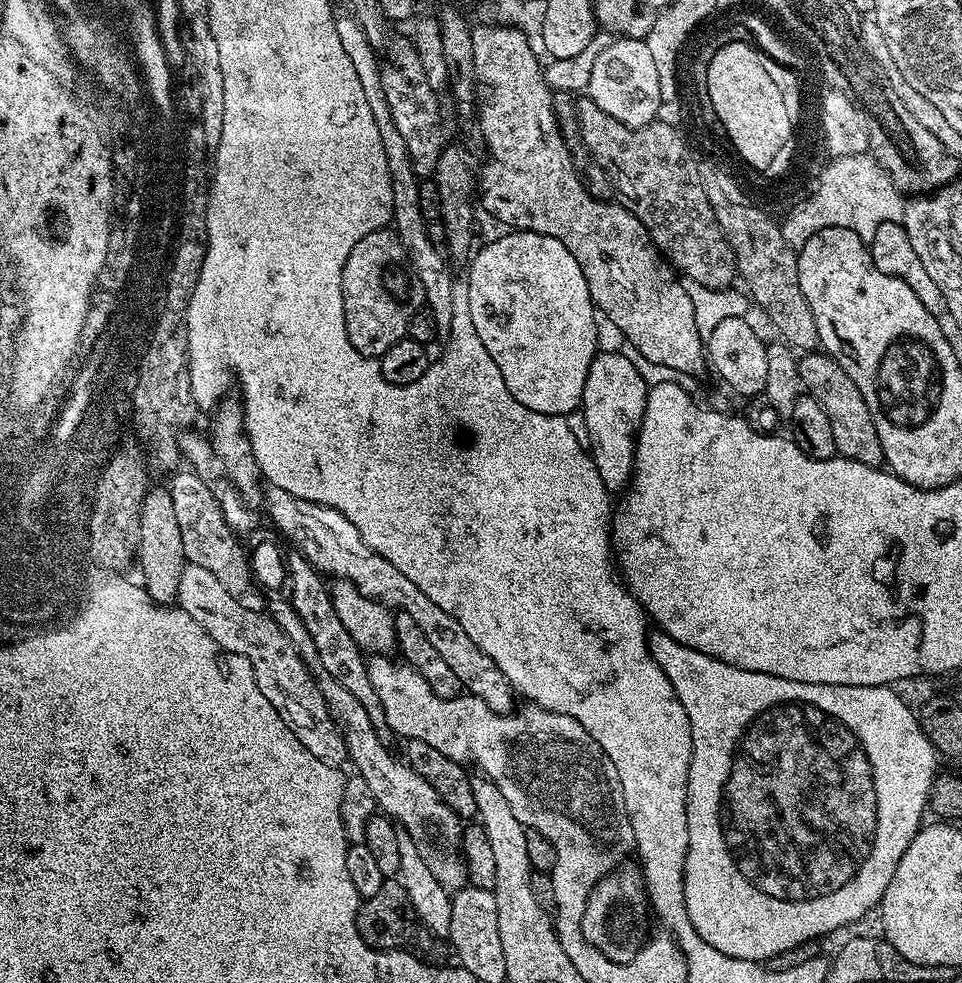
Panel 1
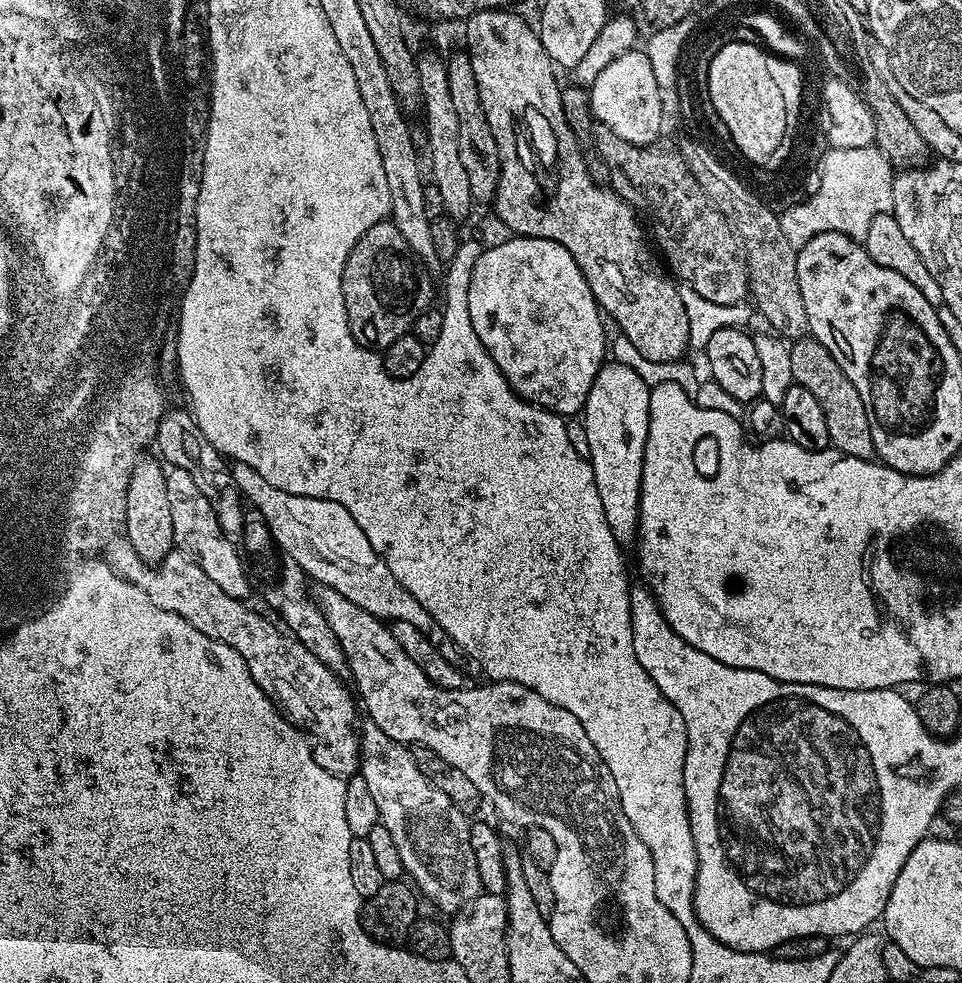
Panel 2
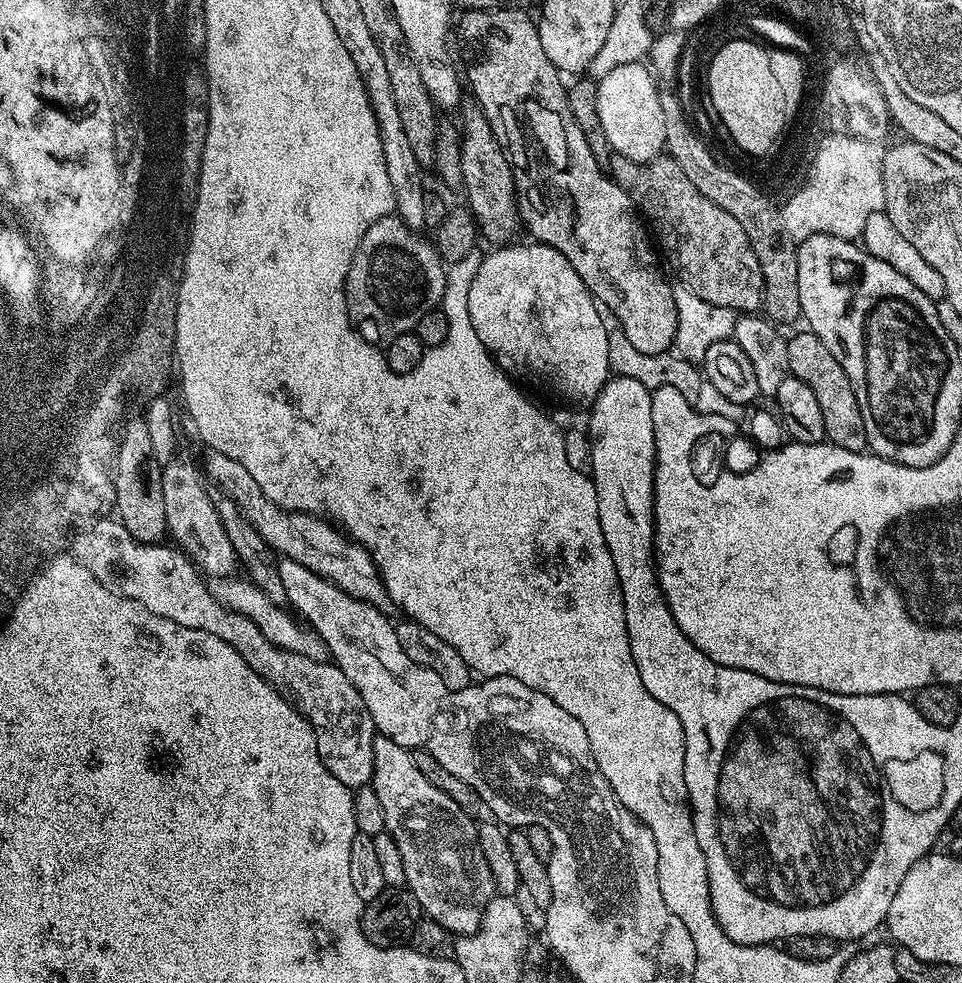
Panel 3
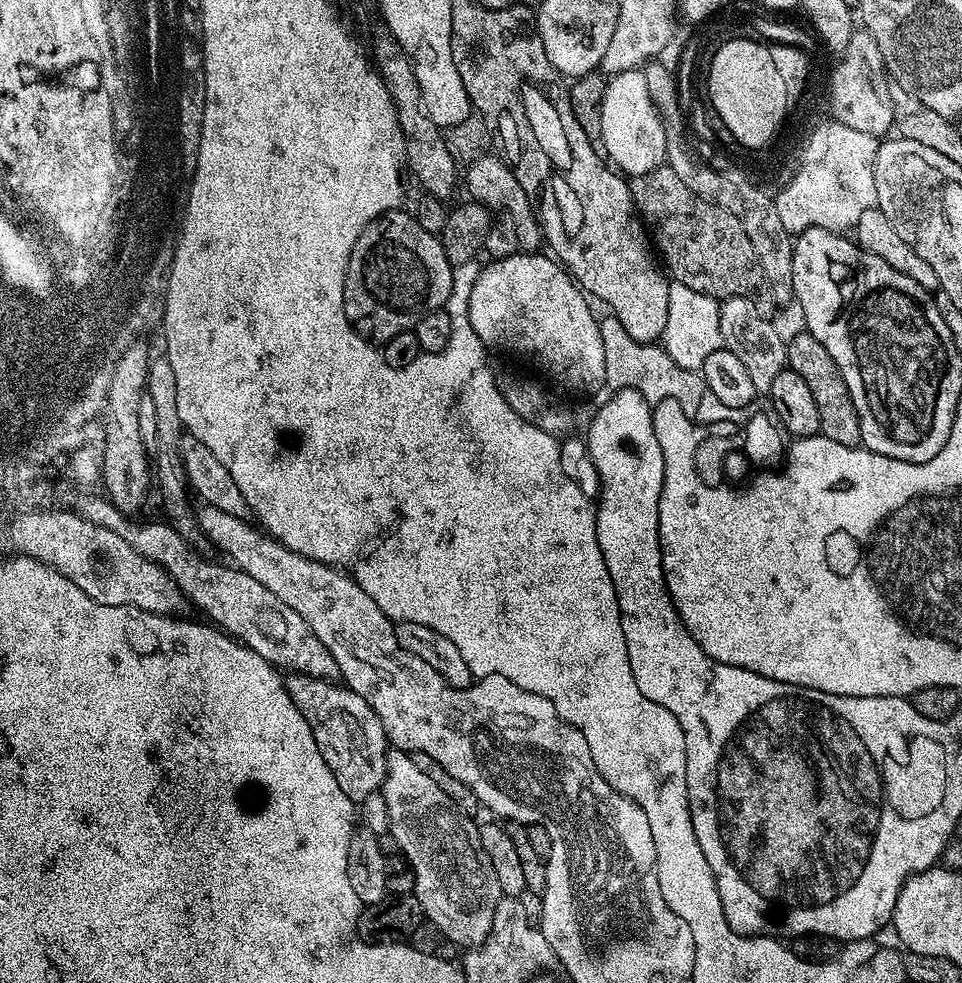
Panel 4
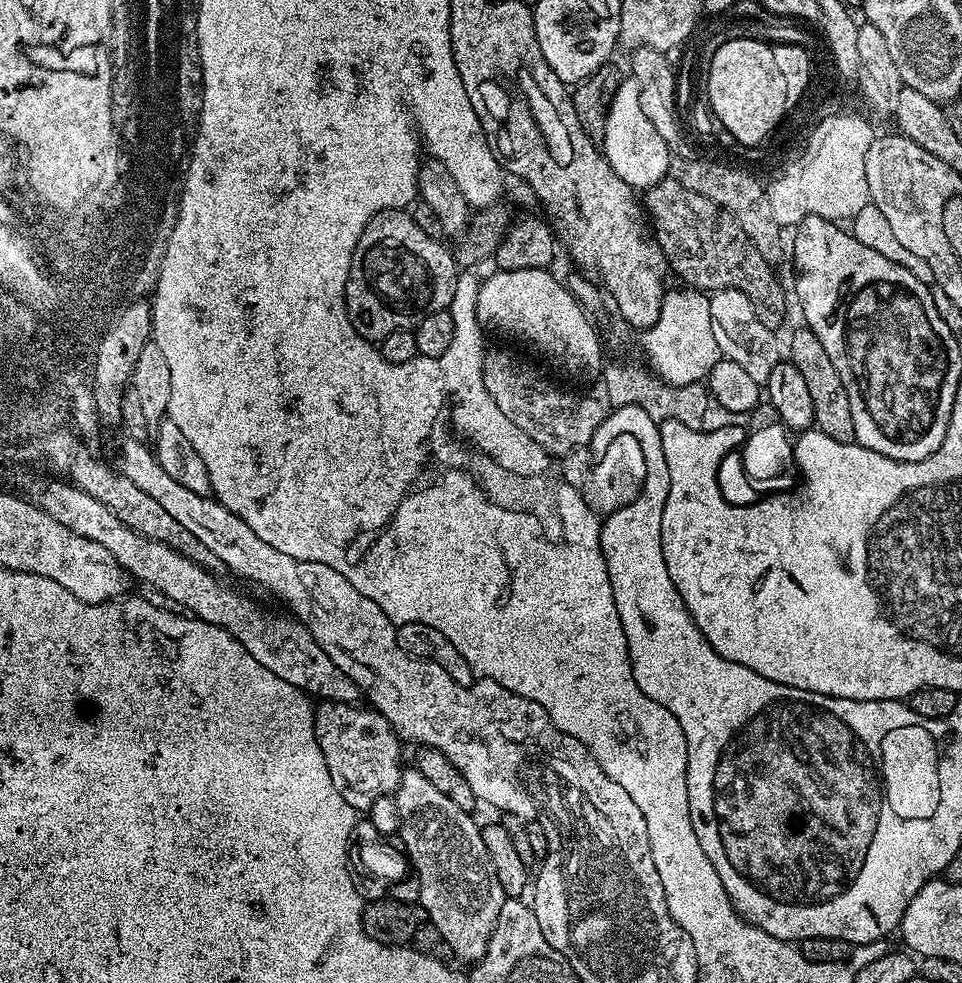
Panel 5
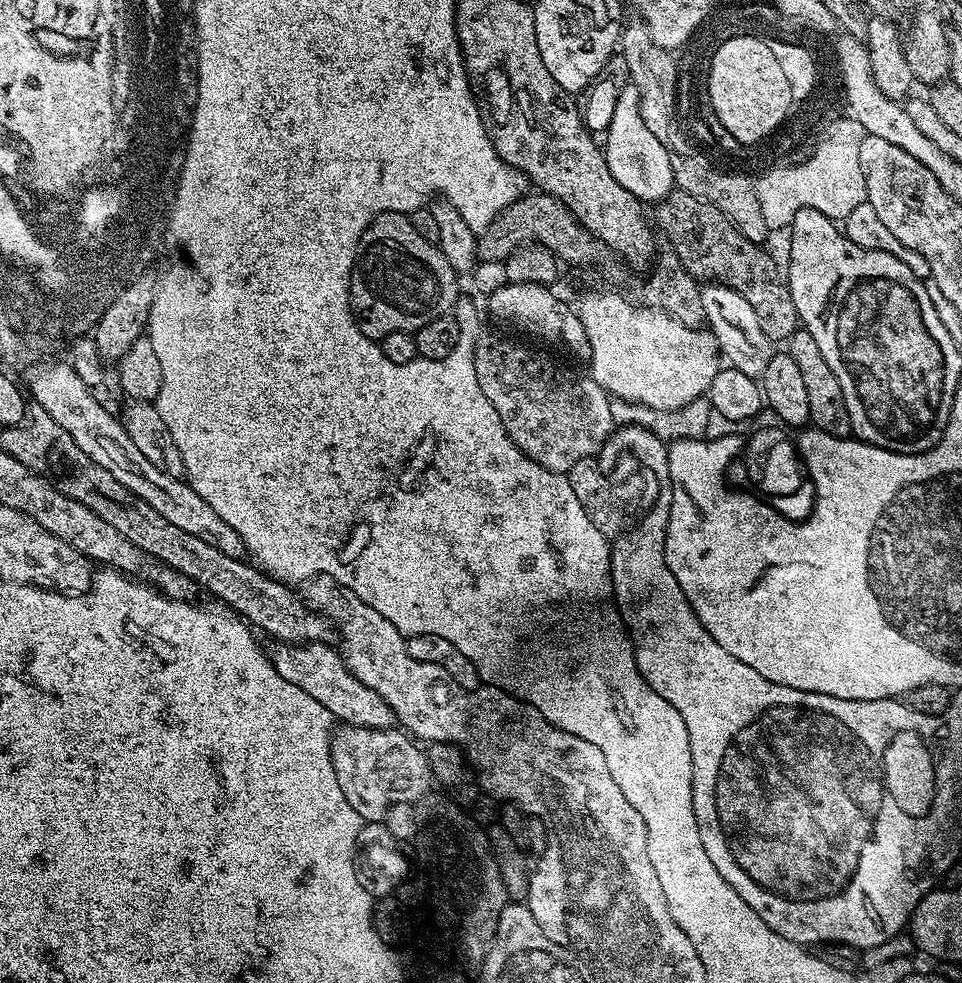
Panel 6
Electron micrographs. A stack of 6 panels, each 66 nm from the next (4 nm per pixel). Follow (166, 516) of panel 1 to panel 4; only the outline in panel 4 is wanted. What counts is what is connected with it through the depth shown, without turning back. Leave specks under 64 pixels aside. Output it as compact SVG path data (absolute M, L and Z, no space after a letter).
M132 344L116 360L116 365L110 368L108 378L108 396L104 400L102 411L102 427L104 430L104 458L102 469L104 468L104 488L107 499L111 500L112 505L118 511L125 514L136 514L144 504L144 499L148 496L148 483L151 485L154 480L154 472L150 467L149 450L146 447L139 430L138 402L139 398L146 393L148 382L148 369L150 359L148 360L148 348L144 344Z

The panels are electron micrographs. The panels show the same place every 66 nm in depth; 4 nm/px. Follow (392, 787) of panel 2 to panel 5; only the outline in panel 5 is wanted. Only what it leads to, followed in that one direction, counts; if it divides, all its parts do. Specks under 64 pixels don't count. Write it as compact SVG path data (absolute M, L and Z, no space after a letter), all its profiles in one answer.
M415 768L405 769L401 773L400 786L394 795L400 818L398 838L402 840L406 854L417 873L416 887L420 899L424 900L427 916L449 943L453 957L473 964L484 956L494 926L497 925L502 903L508 898L499 885L498 876L494 874L494 864L482 839L481 825L470 812L455 805L442 790L435 789Z

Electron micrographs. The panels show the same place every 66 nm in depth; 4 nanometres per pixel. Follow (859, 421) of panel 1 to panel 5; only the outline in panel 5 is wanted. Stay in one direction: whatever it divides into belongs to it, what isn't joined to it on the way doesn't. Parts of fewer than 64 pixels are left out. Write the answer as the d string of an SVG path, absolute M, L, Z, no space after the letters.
M800 326L788 342L786 340L786 356L794 366L798 366L802 379L810 389L810 398L814 401L815 431L826 434L826 438L834 438L834 442L856 443L854 414L850 414L850 394L846 394L846 386L842 386L842 378L838 378L838 370L834 370L830 354L826 354L822 342L818 342L818 334L811 332L807 326Z

